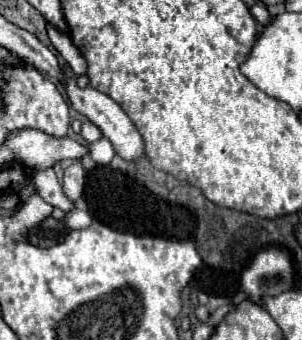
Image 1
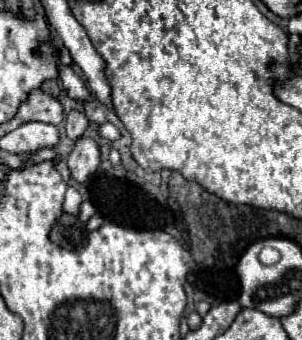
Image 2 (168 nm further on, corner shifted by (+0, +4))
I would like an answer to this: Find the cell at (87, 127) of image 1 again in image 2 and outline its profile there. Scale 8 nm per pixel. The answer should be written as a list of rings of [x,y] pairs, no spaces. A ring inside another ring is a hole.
[[[110,122],[100,124],[100,126],[98,126],[98,134],[100,134],[102,138],[106,138],[106,140],[116,140],[116,138],[120,138],[120,130],[118,130],[114,124],[110,124]]]

